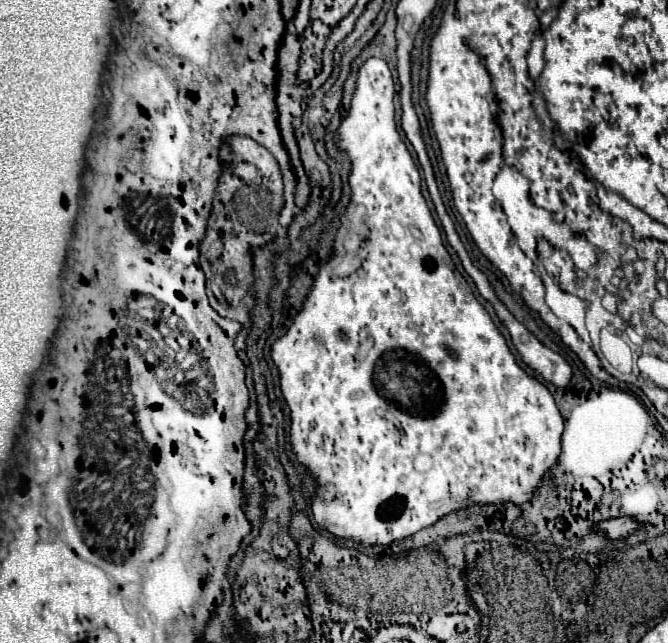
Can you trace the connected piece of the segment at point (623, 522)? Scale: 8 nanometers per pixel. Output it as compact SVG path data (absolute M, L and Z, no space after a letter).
M616 517L616 519L608 519L608 521L600 521L596 525L596 531L604 531L606 537L614 541L620 537L628 537L630 533L634 533L640 527L642 527L642 523L632 517Z

